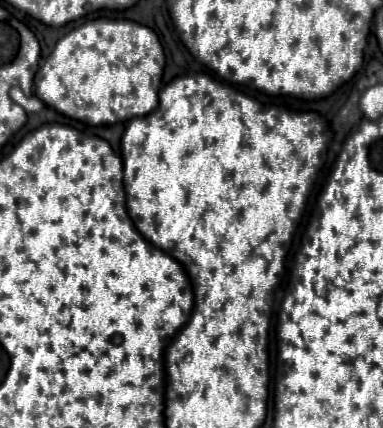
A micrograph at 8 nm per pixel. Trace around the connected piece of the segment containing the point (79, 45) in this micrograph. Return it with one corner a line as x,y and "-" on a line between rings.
91,19
61,37
35,75
35,95
63,115
89,125
113,125
157,107
165,55
153,29
129,19

